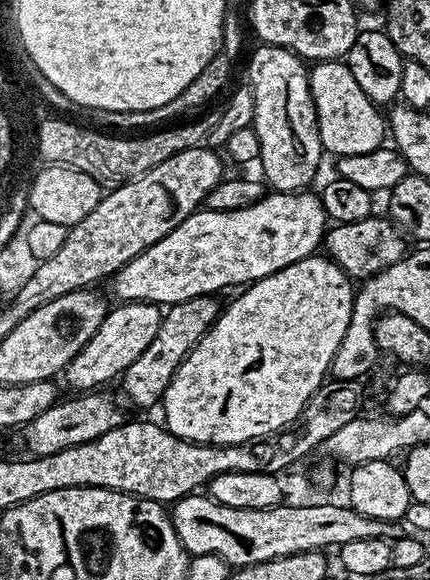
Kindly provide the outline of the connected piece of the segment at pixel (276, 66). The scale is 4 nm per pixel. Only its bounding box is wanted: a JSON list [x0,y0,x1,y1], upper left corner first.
[248,44,324,192]

